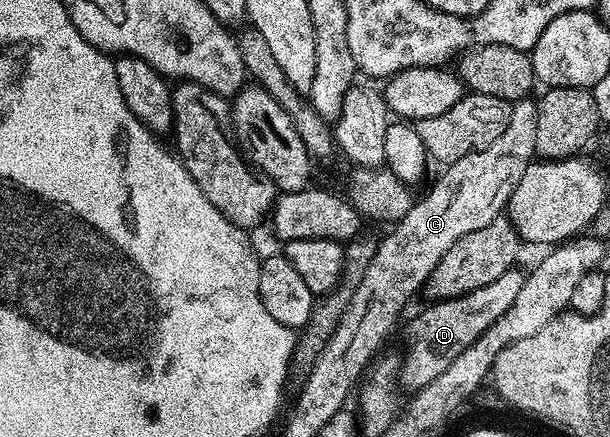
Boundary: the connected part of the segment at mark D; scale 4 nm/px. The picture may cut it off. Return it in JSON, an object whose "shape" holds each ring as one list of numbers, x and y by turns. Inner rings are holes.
{"shape":[[519,269,506,271,497,281,489,281,489,285,481,285,481,289,473,289,473,293,465,293,456,299,440,299,432,302,431,307,424,309,419,320,411,327,411,344,407,347,407,356,401,359,401,383,404,388,411,387,412,392,421,390,425,385,437,381,465,349,485,333,485,329,493,326,504,313,517,301,525,282,524,272]]}

